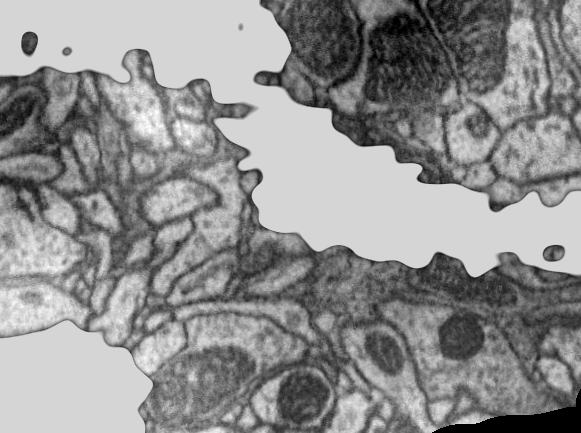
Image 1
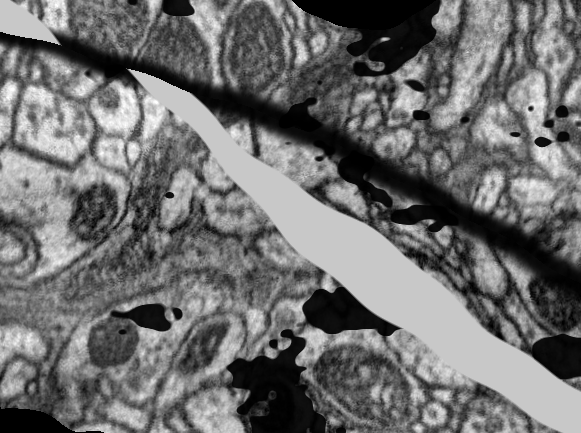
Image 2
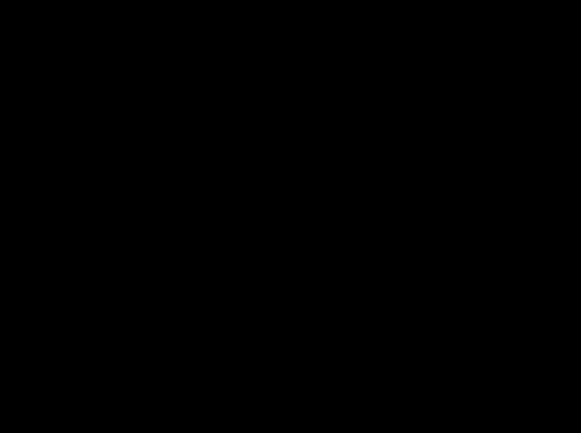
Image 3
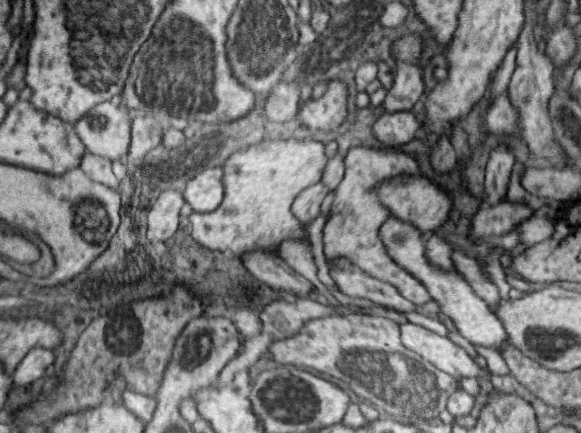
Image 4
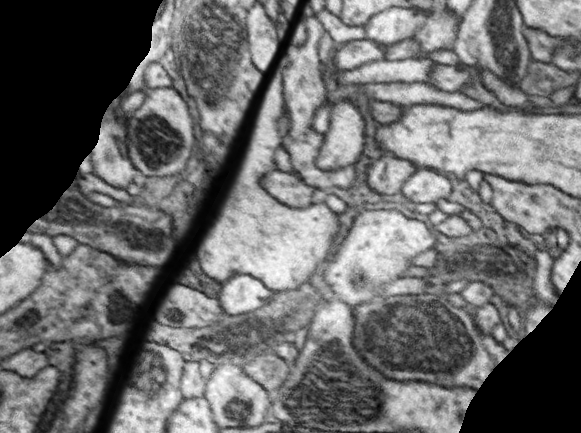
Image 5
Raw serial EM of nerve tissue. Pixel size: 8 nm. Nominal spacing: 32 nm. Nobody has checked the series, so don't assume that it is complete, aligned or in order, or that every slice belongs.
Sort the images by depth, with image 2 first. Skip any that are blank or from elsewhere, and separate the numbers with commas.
2, 4, 1, 5

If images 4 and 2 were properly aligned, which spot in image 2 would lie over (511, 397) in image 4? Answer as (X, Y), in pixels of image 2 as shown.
(500, 409)

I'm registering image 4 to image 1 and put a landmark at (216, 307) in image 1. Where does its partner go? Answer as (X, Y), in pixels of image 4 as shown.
(357, 311)

